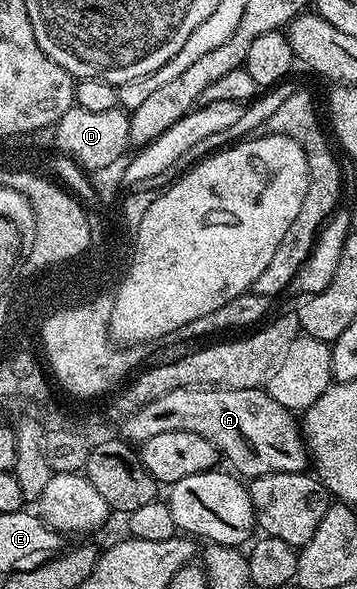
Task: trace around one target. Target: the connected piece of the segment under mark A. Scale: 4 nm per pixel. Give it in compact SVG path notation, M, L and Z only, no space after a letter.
M261 387L171 389L171 393L155 397L155 401L120 420L119 427L120 438L133 445L147 442L155 437L155 433L199 433L199 437L215 445L218 456L224 462L226 459L230 463L228 466L238 476L249 481L271 473L299 473L305 471L311 463L298 416L279 405L279 401L275 401L275 397L271 397L268 390Z

